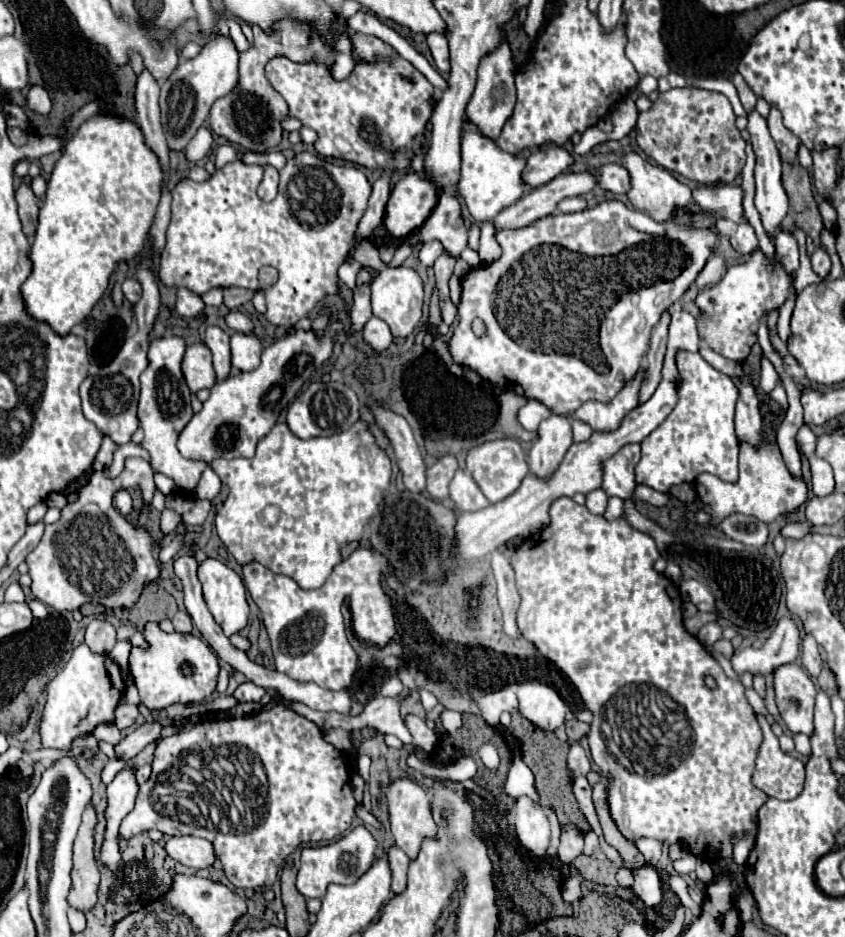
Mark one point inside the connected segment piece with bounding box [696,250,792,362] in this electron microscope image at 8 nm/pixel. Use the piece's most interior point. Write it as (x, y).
(732, 308)

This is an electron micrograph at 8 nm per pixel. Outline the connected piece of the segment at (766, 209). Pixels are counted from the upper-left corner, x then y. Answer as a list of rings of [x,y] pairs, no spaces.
[[[754,110],[752,114],[748,114],[748,132],[750,132],[750,140],[752,140],[752,146],[754,146],[754,152],[756,152],[756,168],[754,168],[754,178],[756,178],[756,210],[760,212],[760,218],[762,218],[762,224],[764,224],[764,230],[768,232],[768,236],[772,236],[772,232],[776,230],[776,226],[780,224],[780,220],[786,216],[788,212],[788,196],[782,188],[782,182],[780,182],[780,172],[782,172],[782,160],[780,160],[780,154],[778,154],[778,148],[768,132],[768,126],[766,126],[766,120]]]

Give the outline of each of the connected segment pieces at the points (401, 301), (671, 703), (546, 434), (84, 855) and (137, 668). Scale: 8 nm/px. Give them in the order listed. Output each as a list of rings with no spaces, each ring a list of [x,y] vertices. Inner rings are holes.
[[[362,244],[354,258],[362,264],[370,264],[372,268],[378,270],[378,276],[374,278],[374,282],[370,284],[370,290],[372,290],[372,314],[380,320],[384,320],[390,330],[392,330],[392,336],[394,338],[408,338],[414,334],[414,328],[418,326],[420,318],[422,318],[422,300],[424,300],[424,290],[422,290],[422,280],[420,276],[412,270],[412,268],[406,268],[406,266],[388,266],[384,264],[380,258],[378,258],[378,252],[376,248],[368,246],[368,244]]]
[[[562,496],[562,500],[554,500],[554,504],[550,506],[550,524],[544,530],[540,530],[538,534],[524,540],[516,548],[516,552],[512,554],[512,568],[516,572],[516,588],[522,596],[516,622],[518,622],[520,634],[528,642],[532,642],[544,658],[550,658],[550,662],[554,662],[570,678],[570,682],[576,686],[576,690],[584,702],[584,708],[594,714],[594,720],[590,724],[590,732],[587,734],[588,746],[593,761],[605,777],[610,779],[607,786],[607,801],[610,814],[612,814],[618,830],[622,832],[622,836],[626,836],[626,840],[630,840],[630,842],[636,842],[638,838],[654,838],[662,844],[682,844],[684,848],[688,848],[696,856],[704,856],[704,852],[706,852],[708,860],[714,856],[732,858],[734,844],[740,838],[744,838],[746,832],[756,834],[756,830],[758,830],[756,812],[768,800],[768,796],[762,790],[754,788],[750,782],[750,776],[754,770],[754,760],[758,758],[758,744],[762,744],[762,728],[756,720],[756,714],[754,714],[750,702],[744,696],[744,686],[736,680],[730,680],[724,674],[722,666],[706,650],[706,646],[684,628],[680,590],[664,574],[658,574],[652,568],[652,564],[658,556],[660,554],[656,550],[654,540],[650,536],[646,536],[644,532],[634,530],[624,518],[606,520],[604,516],[594,516],[588,512],[586,506],[576,504],[568,496]],[[704,674],[710,674],[716,678],[716,682],[718,682],[716,690],[704,688],[704,684],[702,684]],[[608,706],[616,714],[614,720],[612,718],[608,720],[608,716],[602,714],[602,708],[608,710]],[[602,718],[608,720],[608,724],[612,728],[610,734],[606,734],[600,728]]]
[[[550,416],[540,422],[538,438],[528,454],[530,472],[536,476],[550,476],[562,462],[572,444],[572,424],[564,416]]]
[[[88,806],[82,814],[82,824],[74,840],[74,866],[72,866],[72,888],[68,904],[80,912],[90,912],[96,904],[96,892],[100,882],[98,864],[94,858],[92,828],[96,824],[96,812]]]
[[[156,622],[144,624],[144,640],[148,642],[146,648],[132,646],[130,650],[130,674],[132,680],[140,692],[142,704],[146,708],[164,708],[174,702],[202,702],[210,698],[216,678],[218,678],[218,656],[212,652],[212,648],[192,634],[180,634],[180,632],[164,632]]]

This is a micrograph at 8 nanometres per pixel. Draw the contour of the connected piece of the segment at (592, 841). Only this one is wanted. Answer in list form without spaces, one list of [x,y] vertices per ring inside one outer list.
[[[589,830],[586,834],[584,834],[584,844],[583,854],[587,857],[593,857],[594,849],[599,849],[599,851],[601,851],[598,836],[593,830]]]

